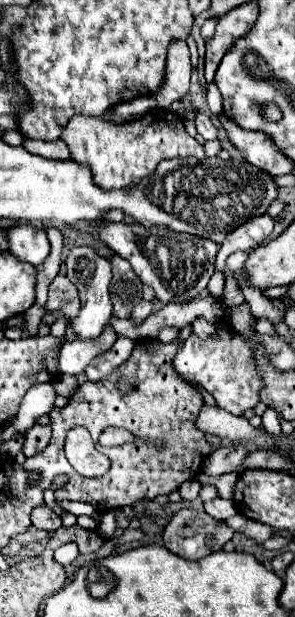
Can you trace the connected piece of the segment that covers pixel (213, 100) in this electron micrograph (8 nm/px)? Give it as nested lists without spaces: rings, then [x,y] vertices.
[[[213,84],[207,86],[207,106],[213,114],[221,114],[221,94]]]

